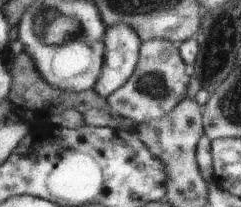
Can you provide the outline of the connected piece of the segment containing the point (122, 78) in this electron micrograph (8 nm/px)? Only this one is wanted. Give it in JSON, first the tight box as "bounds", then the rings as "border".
{"bounds":[96,24,140,99],"border":[[[128,24],[107,28],[107,61],[96,91],[110,99],[132,76],[138,63],[140,38]]]}

